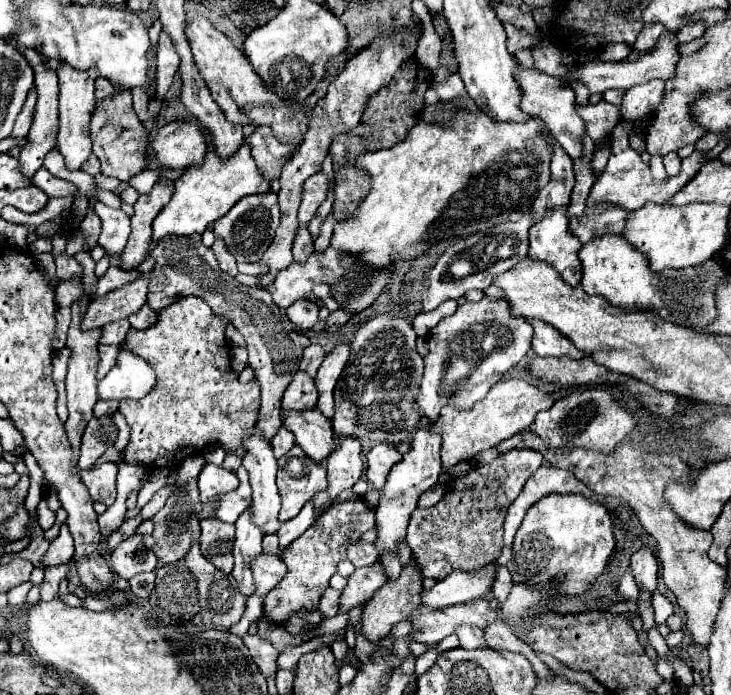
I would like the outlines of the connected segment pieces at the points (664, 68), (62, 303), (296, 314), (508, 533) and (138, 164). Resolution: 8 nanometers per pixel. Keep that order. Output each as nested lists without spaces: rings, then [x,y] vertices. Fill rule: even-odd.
[[[663,31],[657,45],[651,51],[631,51],[623,61],[617,63],[605,63],[605,61],[587,61],[583,67],[575,69],[569,73],[569,77],[583,81],[591,93],[605,93],[607,89],[623,89],[627,91],[633,85],[647,83],[653,79],[669,81],[675,77],[675,67],[679,61],[679,51],[677,51],[677,33],[675,31]]]
[[[74,277],[67,281],[59,281],[55,289],[55,301],[58,307],[70,307],[76,299],[82,296],[86,296],[91,300],[91,297],[89,297],[89,295],[84,291],[82,279],[78,277]]]
[[[299,299],[287,309],[287,317],[293,325],[297,325],[301,331],[309,331],[317,323],[319,307],[309,299]]]
[[[541,465],[539,471],[533,477],[529,477],[521,495],[509,507],[509,513],[505,519],[505,545],[513,543],[513,537],[519,529],[527,509],[551,493],[559,493],[559,495],[561,493],[577,493],[577,495],[589,497],[595,503],[603,503],[601,497],[591,493],[591,489],[587,485],[583,485],[579,479],[575,479],[569,471]]]
[[[129,91],[115,93],[113,99],[97,103],[97,111],[91,119],[91,139],[93,139],[93,153],[101,161],[103,175],[115,177],[119,181],[129,181],[133,175],[141,173],[149,165],[149,149],[147,149],[149,131],[141,125],[141,121],[135,115]],[[101,121],[105,121],[103,127]]]

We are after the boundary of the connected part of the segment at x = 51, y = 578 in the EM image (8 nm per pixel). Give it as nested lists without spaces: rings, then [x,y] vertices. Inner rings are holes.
[[[73,561],[67,563],[67,567],[49,567],[49,571],[45,571],[45,579],[41,583],[41,595],[39,595],[41,601],[51,601],[55,597],[55,593],[59,591],[59,581],[67,577],[71,565]]]

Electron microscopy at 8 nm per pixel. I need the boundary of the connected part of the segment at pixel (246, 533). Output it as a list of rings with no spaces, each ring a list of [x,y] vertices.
[[[247,509],[235,523],[237,527],[237,537],[233,545],[233,557],[235,557],[235,567],[233,567],[233,577],[237,581],[237,589],[249,597],[255,591],[253,583],[253,571],[251,571],[251,559],[261,555],[261,531],[253,527],[251,523],[251,509]]]

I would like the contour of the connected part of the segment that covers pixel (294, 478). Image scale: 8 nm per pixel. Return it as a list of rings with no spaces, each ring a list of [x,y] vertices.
[[[297,445],[277,463],[276,484],[283,499],[277,519],[283,523],[297,517],[301,507],[311,501],[317,491],[325,491],[327,471],[325,463],[313,463]]]

